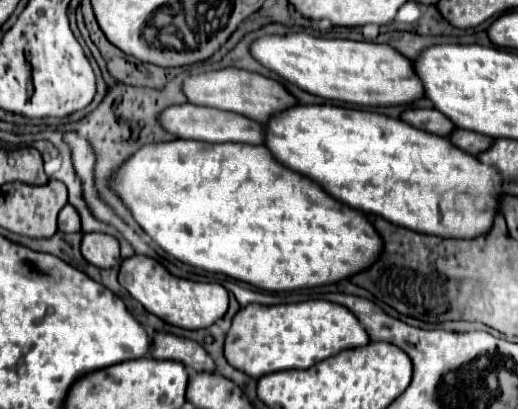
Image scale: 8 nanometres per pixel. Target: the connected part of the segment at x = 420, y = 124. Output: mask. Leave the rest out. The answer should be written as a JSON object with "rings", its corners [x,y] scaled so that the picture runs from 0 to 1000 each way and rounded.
{"rings":[[[793,264],[793,269],[782,269],[774,274],[774,293],[801,308],[801,313],[813,313],[820,323],[832,323],[832,328],[844,328],[844,333],[863,333],[871,328],[871,318],[878,313],[871,298],[859,293],[859,284],[851,284],[844,269],[817,269],[817,264]]]}

